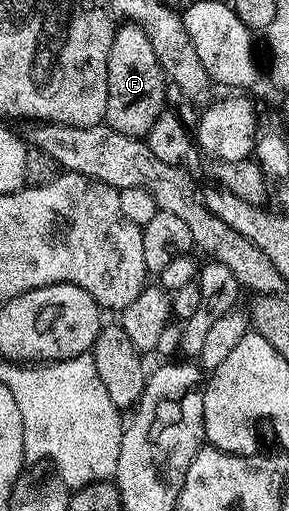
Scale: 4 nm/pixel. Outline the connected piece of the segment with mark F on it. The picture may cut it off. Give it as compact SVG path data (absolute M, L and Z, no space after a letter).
M123 22L115 29L113 46L109 50L107 63L107 101L104 123L111 129L129 137L143 138L153 122L165 110L169 81L163 74L157 54L153 54L153 42L139 24Z

